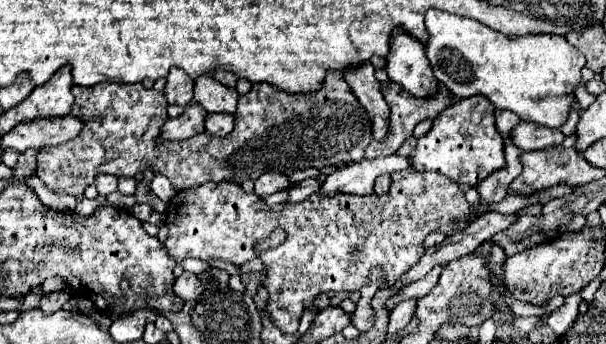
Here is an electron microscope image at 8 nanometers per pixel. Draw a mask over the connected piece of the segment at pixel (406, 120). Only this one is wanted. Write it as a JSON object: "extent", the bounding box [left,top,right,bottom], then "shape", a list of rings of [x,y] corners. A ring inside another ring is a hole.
{"extent":[366,84,454,158],"shape":[[[398,84],[382,86],[382,94],[384,94],[384,98],[386,98],[386,102],[390,104],[390,110],[392,110],[392,112],[390,112],[390,132],[388,132],[388,136],[386,136],[382,142],[376,142],[376,140],[370,142],[370,146],[368,146],[368,150],[366,150],[366,158],[380,158],[380,156],[390,156],[390,154],[394,154],[394,152],[402,146],[402,142],[412,136],[412,130],[414,130],[414,126],[416,126],[420,120],[424,120],[424,118],[434,118],[434,116],[438,116],[446,106],[454,104],[452,94],[450,94],[450,92],[446,90],[446,86],[442,86],[442,84],[440,84],[440,90],[438,90],[438,96],[430,96],[430,98],[414,98],[414,96],[410,96],[408,92],[404,92]]]}

